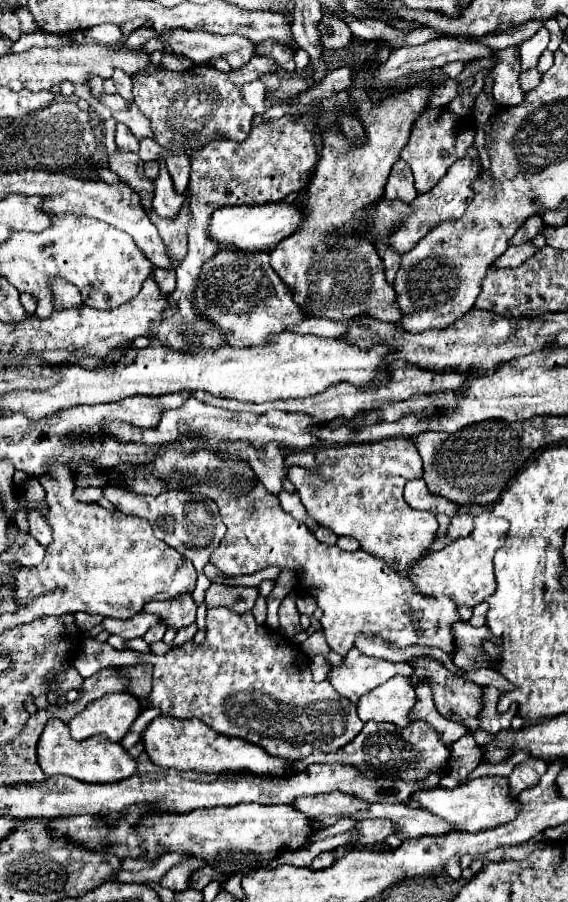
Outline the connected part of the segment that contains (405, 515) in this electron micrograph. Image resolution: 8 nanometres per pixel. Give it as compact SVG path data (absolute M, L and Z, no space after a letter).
M394 437L394 439L382 439L376 443L362 443L362 445L344 445L344 447L324 447L314 453L316 465L320 469L306 469L300 465L288 467L288 479L294 483L296 491L300 493L302 505L306 507L306 513L322 527L328 527L332 533L354 537L360 543L360 549L372 553L374 557L382 559L392 567L394 571L402 573L412 563L416 563L424 551L430 547L430 543L436 537L438 531L438 519L432 511L416 511L408 507L404 501L404 485L412 479L420 479L422 459L414 447L414 443L408 437Z

